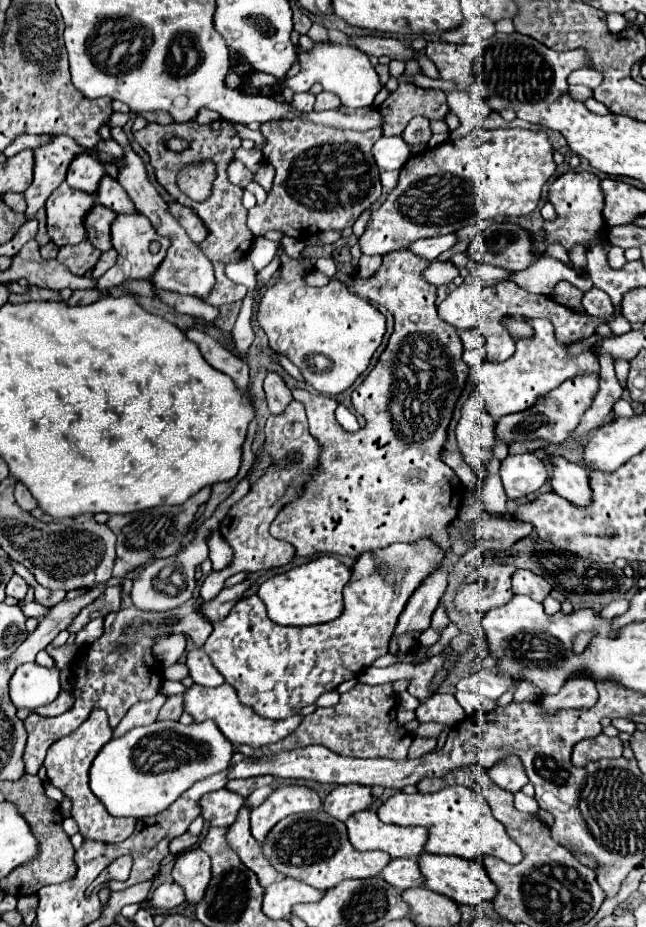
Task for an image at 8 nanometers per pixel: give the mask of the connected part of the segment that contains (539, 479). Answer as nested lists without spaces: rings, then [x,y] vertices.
[[[532,453],[508,455],[502,461],[500,477],[510,499],[522,499],[540,489],[548,479],[546,465]]]

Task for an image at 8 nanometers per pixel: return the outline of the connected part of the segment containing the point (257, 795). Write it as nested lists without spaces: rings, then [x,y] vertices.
[[[264,787],[264,789],[258,789],[258,791],[254,791],[248,799],[246,799],[246,805],[248,805],[248,809],[252,811],[252,809],[256,809],[258,805],[262,805],[262,801],[268,797],[272,793],[272,787]]]

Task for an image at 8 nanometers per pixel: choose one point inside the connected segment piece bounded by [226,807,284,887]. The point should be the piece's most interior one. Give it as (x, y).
(239, 836)

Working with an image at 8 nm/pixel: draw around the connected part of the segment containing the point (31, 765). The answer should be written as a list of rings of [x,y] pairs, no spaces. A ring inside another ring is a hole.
[[[190,599],[176,609],[160,613],[142,611],[134,605],[124,605],[120,611],[106,615],[102,637],[90,645],[84,663],[78,663],[82,669],[82,679],[78,677],[74,681],[74,707],[64,715],[52,717],[48,721],[46,717],[40,717],[36,713],[30,713],[24,719],[24,727],[28,731],[28,743],[24,751],[26,773],[38,775],[46,757],[46,749],[54,741],[78,729],[78,725],[90,715],[92,709],[104,709],[110,717],[110,727],[114,729],[134,703],[154,699],[160,693],[160,685],[164,679],[160,663],[152,653],[152,645],[156,645],[156,639],[176,633],[188,635],[196,647],[202,647],[206,643],[208,635],[212,633],[212,623],[202,615],[198,599]]]

